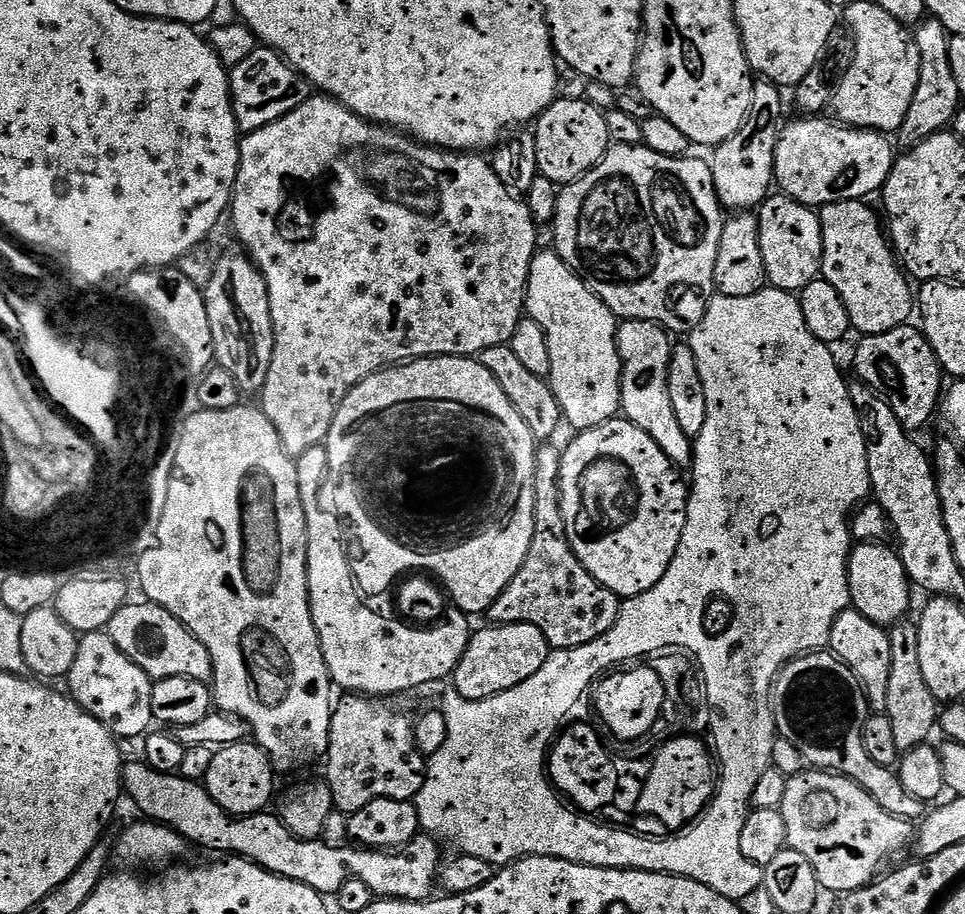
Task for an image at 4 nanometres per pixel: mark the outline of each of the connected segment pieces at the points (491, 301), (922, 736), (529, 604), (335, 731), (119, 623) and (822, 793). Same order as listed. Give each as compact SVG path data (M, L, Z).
M313 94L308 97L298 110L278 118L278 122L270 122L270 126L262 126L262 130L254 130L247 133L240 141L240 165L236 175L236 185L232 191L232 203L230 205L230 217L232 216L232 228L236 231L236 236L240 239L239 247L250 257L253 264L260 269L264 276L264 281L268 287L268 297L270 298L270 314L272 315L272 325L274 326L274 354L270 362L270 374L266 374L266 382L262 393L262 411L270 418L282 446L287 450L288 455L293 458L305 456L312 448L321 447L328 439L328 431L334 422L334 414L338 414L338 406L362 382L367 376L372 376L375 372L382 372L385 368L407 364L410 360L424 360L427 356L466 356L469 358L479 357L482 350L490 346L498 346L511 341L514 330L519 326L522 317L526 312L526 293L528 290L528 275L532 259L538 251L536 245L536 231L538 225L533 220L527 203L521 197L513 196L502 182L494 174L491 163L483 155L469 154L467 152L449 152L442 148L434 148L427 144L422 144L418 140L413 140L411 136L396 131L394 128L386 128L378 124L372 124L368 120L362 119L358 114L354 114L348 108L342 106L339 100L333 100L330 96L323 94Z
M905 618L891 625L890 638L890 690L888 691L887 716L894 726L894 742L898 742L901 754L917 748L929 739L928 735L938 728L938 701L922 678L922 662L918 662L919 623Z
M544 442L536 449L536 489L534 490L534 538L526 562L514 574L510 586L498 594L486 616L492 624L529 624L538 626L549 649L577 648L594 638L602 638L620 613L621 597L592 577L572 553L562 522L560 505L561 449Z
M359 694L349 695L348 700L344 700L335 705L332 713L332 733L328 739L328 755L326 757L326 765L328 764L328 777L326 783L330 794L332 795L332 803L335 811L351 814L362 810L362 806L366 806L366 802L374 802L378 798L394 798L395 800L410 800L415 801L418 790L422 790L426 779L426 757L423 756L416 748L416 734L414 731L413 717L403 716L398 709L395 708L395 703L389 702L384 698L369 698Z
M126 603L118 610L118 614L110 618L106 631L110 638L114 638L114 646L118 646L118 650L122 650L122 654L126 654L126 658L130 658L130 662L139 666L153 681L179 676L211 681L212 659L206 646L195 640L190 629L182 626L174 614L157 604L143 603Z
M805 770L789 776L786 798L782 798L779 809L782 818L786 818L787 847L814 866L814 874L825 893L857 892L881 875L880 864L914 844L914 828L909 821L886 814L862 786L834 772Z

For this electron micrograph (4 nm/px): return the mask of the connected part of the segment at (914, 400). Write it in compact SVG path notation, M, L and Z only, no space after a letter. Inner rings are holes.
M911 323L903 324L902 326L898 326L894 330L886 330L886 334L874 334L873 336L863 337L857 343L857 362L856 367L854 369L855 375L858 377L858 380L871 388L873 391L877 393L881 397L881 399L885 400L890 407L893 408L894 414L900 419L901 426L907 430L913 430L913 428L920 428L924 423L927 422L928 419L931 418L932 415L937 415L938 405L942 400L942 388L940 392L940 376L942 377L942 369L940 367L940 363L938 362L938 358L934 354L934 350L930 346L930 342L925 338L923 331L919 327L912 328L913 325Z

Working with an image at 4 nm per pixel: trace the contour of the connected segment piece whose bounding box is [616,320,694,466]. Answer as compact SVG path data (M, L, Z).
M625 320L617 327L616 345L620 351L620 406L631 424L646 430L654 442L677 466L692 462L693 437L682 434L674 410L670 407L670 394L666 390L666 374L672 357L673 341L669 333L653 320Z

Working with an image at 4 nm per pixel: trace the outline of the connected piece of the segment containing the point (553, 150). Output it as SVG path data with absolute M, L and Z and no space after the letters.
M553 100L552 105L535 121L534 131L538 173L558 186L572 184L582 178L607 154L610 147L604 112L584 100Z

